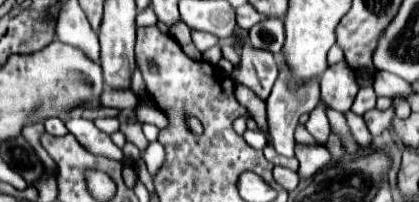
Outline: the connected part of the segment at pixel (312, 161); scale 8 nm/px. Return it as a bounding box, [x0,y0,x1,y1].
[295,143,331,177]

